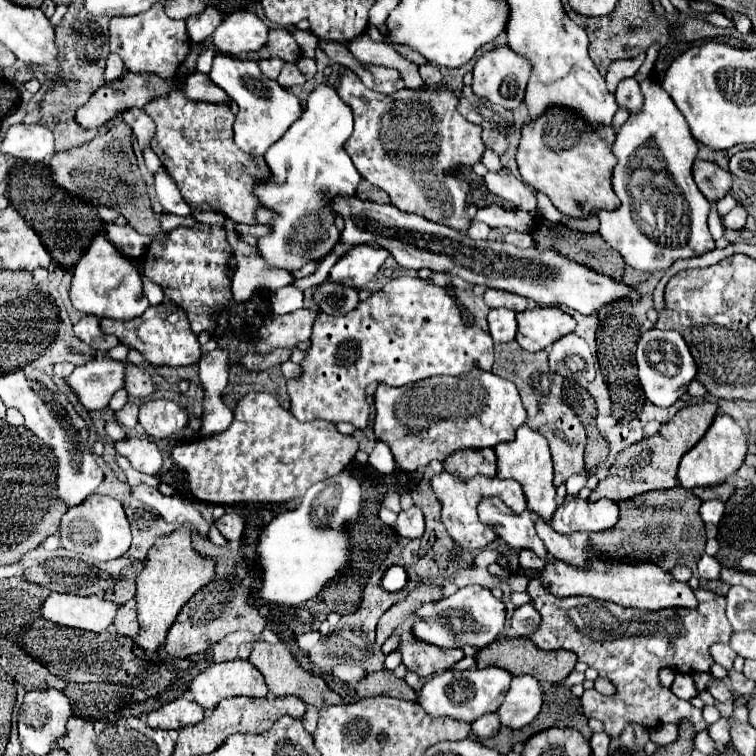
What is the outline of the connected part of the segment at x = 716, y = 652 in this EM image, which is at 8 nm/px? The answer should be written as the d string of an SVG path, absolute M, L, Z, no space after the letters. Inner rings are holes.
M713 644L711 656L713 656L713 660L715 660L717 664L725 666L727 670L733 668L733 660L737 658L737 654L735 654L735 652L731 650L731 646L727 646L727 644Z

